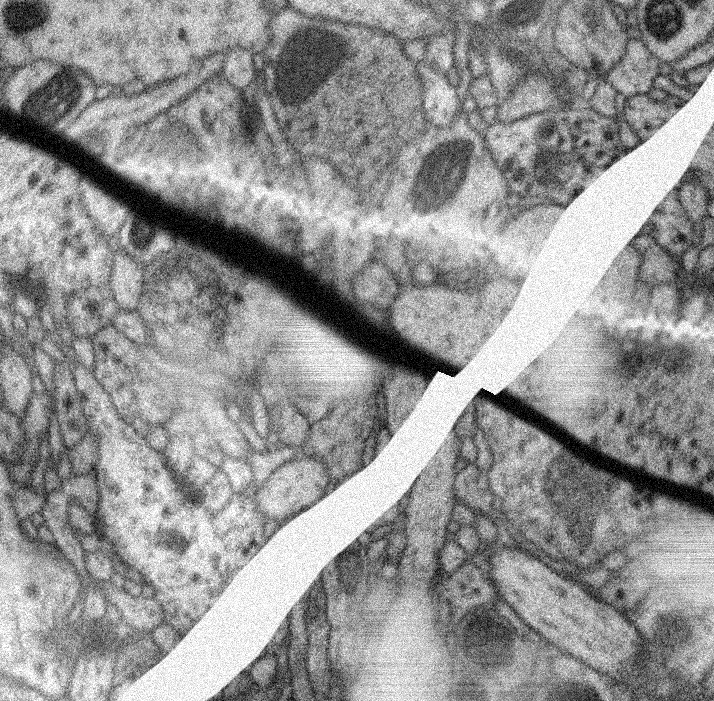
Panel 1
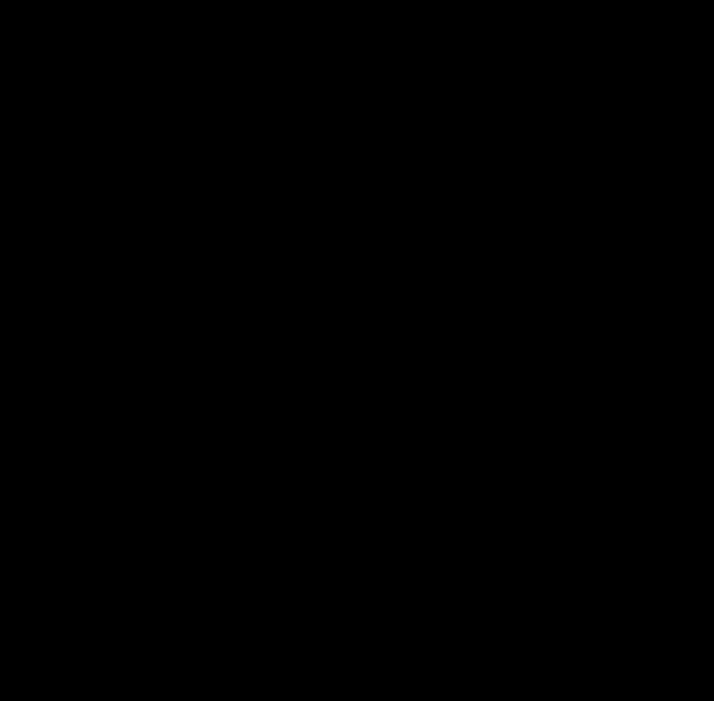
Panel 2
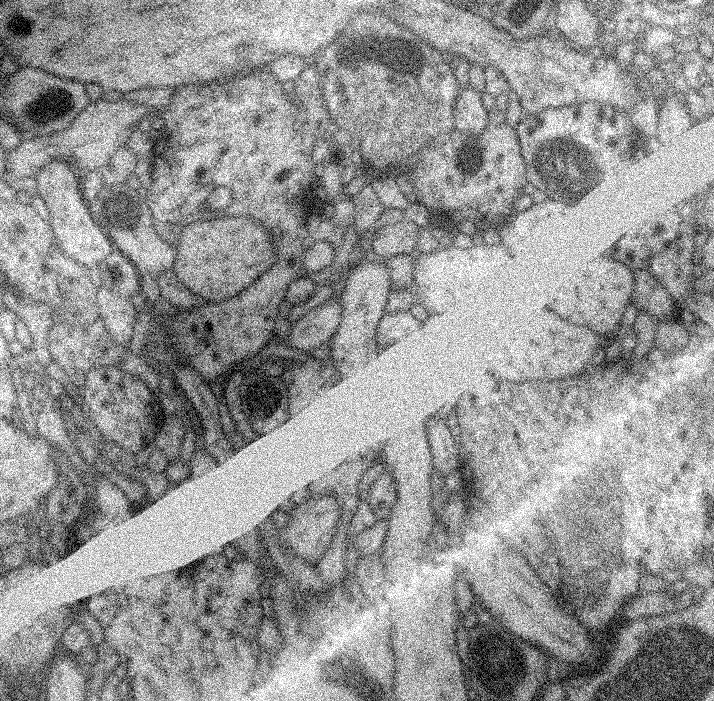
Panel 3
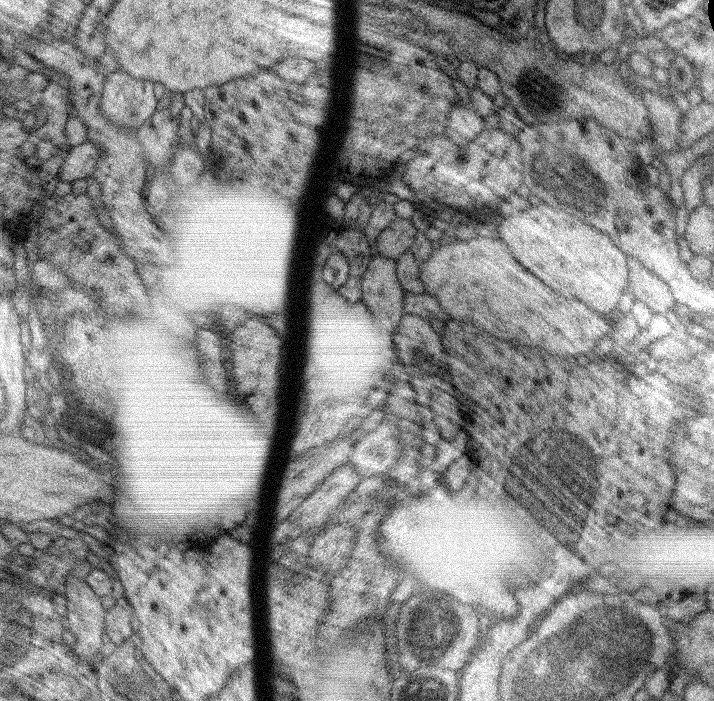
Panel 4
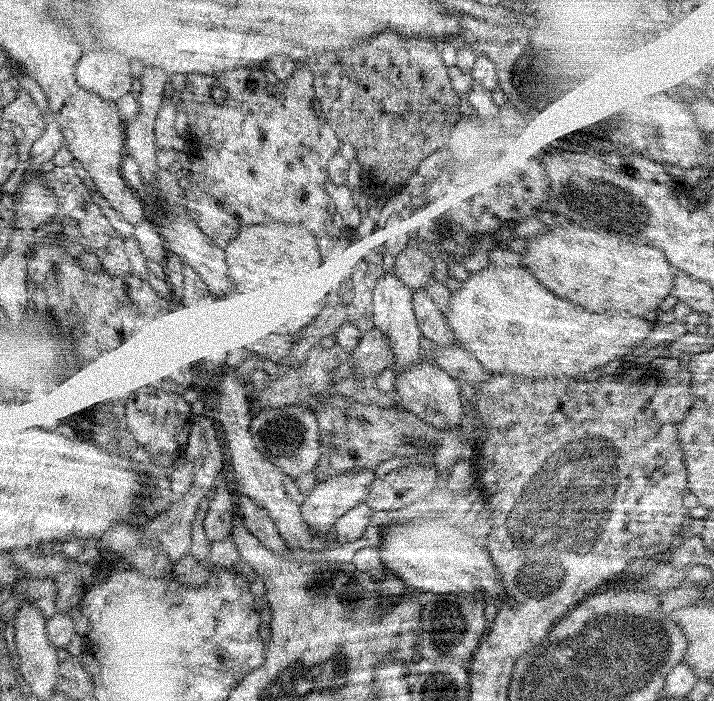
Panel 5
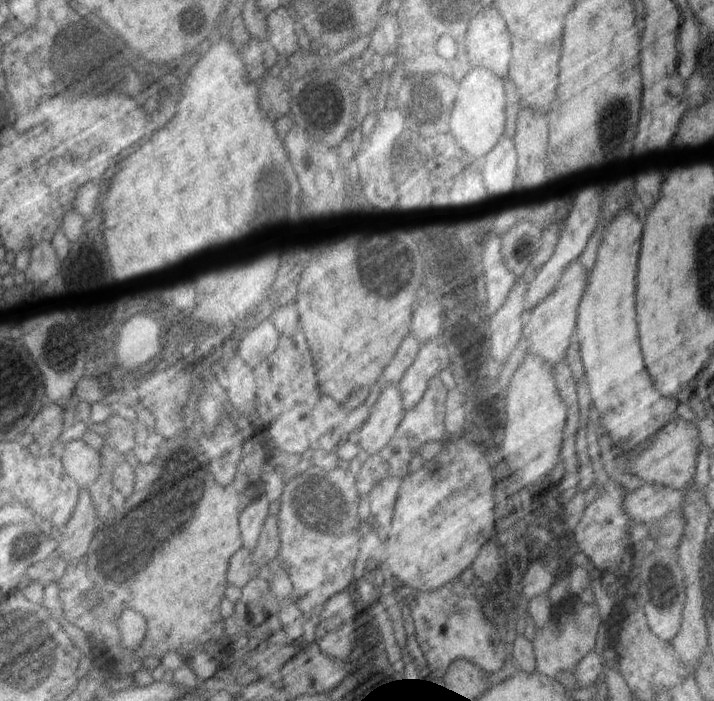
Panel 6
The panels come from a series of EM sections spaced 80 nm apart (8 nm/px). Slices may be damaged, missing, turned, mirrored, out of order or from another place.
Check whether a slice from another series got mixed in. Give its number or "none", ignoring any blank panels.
6

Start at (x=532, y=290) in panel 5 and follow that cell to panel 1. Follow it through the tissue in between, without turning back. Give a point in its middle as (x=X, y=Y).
(x=458, y=340)

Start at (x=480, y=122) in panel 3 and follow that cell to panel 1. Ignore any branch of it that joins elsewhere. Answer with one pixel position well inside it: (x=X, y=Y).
(x=441, y=99)

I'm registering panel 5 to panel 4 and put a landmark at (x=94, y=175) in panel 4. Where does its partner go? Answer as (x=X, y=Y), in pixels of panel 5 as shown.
(x=72, y=149)

